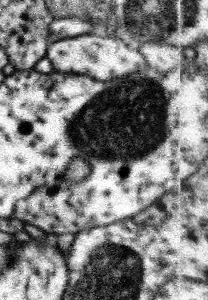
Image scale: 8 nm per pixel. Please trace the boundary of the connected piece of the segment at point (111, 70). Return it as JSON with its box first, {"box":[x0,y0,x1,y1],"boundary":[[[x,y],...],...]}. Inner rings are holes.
{"box":[45,33,148,81],"boundary":[[[92,33],[60,39],[49,44],[45,57],[51,60],[54,70],[58,72],[88,75],[99,81],[122,78],[144,70],[148,65],[144,55],[139,50],[129,48],[122,39],[100,37]]]}

